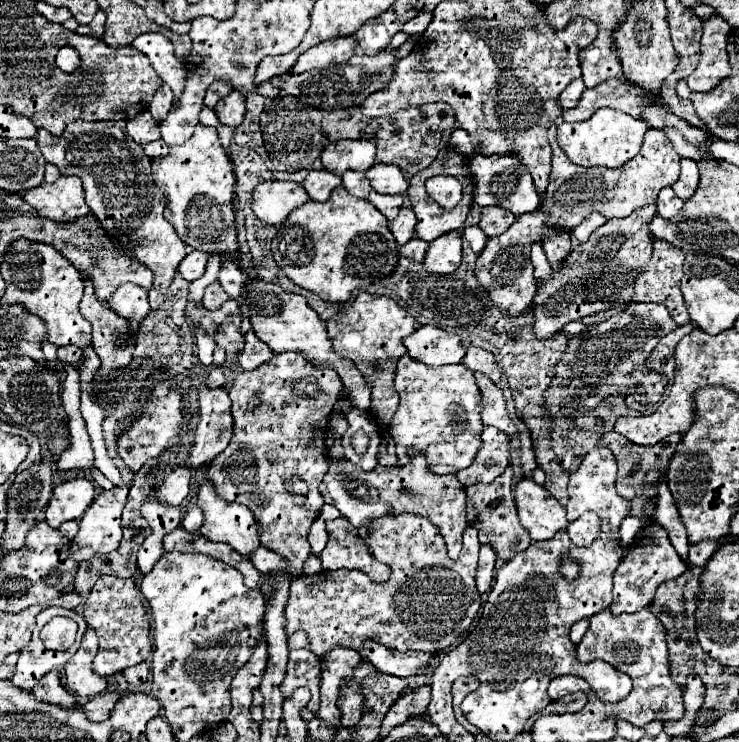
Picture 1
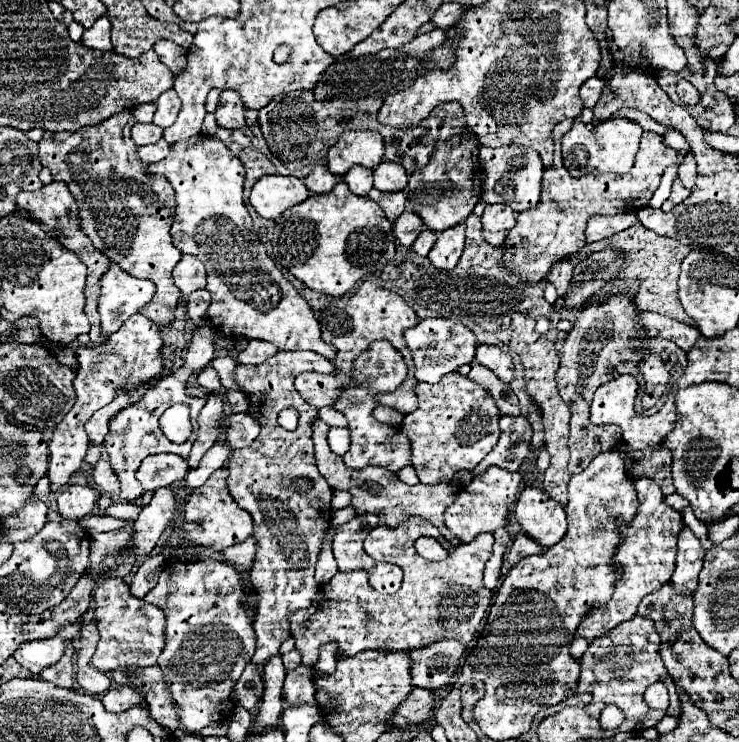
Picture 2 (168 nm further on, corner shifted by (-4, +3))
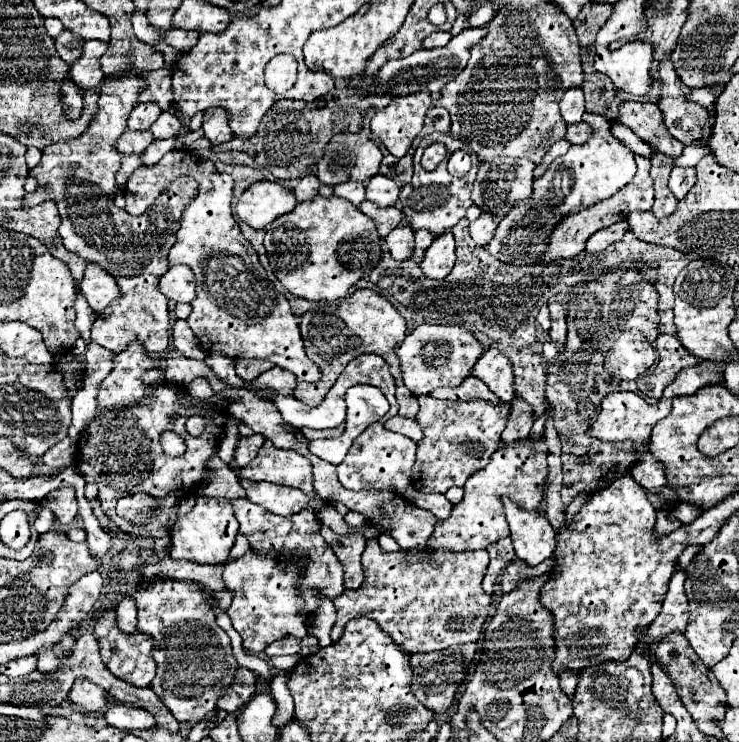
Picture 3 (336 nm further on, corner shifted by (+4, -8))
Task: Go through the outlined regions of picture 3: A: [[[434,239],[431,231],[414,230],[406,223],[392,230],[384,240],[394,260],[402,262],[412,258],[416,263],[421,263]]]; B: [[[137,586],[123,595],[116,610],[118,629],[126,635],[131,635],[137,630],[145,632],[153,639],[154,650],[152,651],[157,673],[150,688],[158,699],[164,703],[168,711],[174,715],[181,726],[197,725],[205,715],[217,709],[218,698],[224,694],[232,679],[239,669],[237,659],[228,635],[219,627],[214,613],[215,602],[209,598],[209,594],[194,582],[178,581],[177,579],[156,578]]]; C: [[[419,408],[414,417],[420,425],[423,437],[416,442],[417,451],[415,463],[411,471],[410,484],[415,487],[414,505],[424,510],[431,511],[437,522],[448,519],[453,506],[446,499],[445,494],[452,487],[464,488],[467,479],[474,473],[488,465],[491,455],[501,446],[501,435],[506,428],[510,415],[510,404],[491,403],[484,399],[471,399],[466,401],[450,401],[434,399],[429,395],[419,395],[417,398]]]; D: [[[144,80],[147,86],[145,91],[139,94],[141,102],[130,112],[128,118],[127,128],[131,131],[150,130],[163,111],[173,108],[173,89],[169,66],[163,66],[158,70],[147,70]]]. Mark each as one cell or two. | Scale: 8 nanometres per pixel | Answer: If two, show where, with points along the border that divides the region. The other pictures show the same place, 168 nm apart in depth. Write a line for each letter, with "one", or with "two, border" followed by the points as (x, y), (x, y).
A: two, border (415, 230), (414, 244), (412, 257)
B: two, border (127, 593), (134, 602), (136, 609), (137, 629)
C: two, border (416, 491), (430, 493), (444, 494)
D: two, border (141, 102), (153, 101), (163, 110)

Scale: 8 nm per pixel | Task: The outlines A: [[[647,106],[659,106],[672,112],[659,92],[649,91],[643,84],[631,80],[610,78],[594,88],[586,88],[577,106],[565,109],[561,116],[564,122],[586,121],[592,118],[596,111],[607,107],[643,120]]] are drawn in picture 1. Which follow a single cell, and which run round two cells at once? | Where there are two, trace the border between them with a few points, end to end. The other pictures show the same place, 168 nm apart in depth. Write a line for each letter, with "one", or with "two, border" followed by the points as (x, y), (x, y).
A: one

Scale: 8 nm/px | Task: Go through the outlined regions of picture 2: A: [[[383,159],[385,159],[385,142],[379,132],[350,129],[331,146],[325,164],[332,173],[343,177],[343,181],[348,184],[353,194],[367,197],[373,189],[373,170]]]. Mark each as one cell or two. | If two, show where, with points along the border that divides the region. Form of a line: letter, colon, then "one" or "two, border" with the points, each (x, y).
A: two, border (372, 170), (363, 165), (354, 164), (342, 176)

